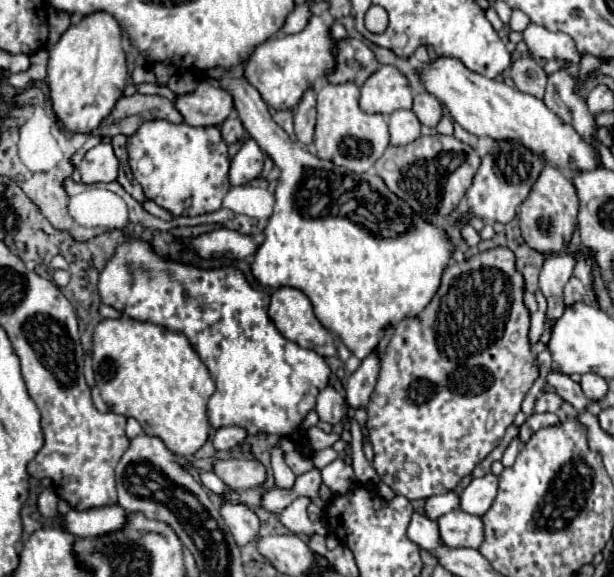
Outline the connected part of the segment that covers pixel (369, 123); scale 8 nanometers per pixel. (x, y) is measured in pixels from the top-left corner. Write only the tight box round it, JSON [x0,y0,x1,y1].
[314,84,388,172]

